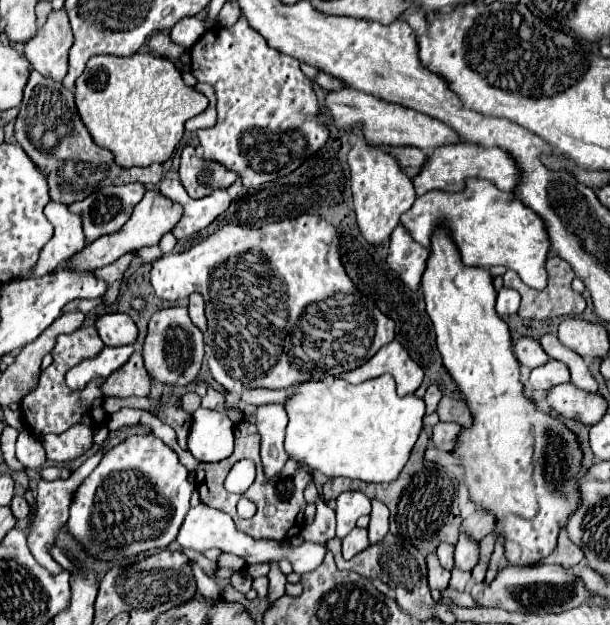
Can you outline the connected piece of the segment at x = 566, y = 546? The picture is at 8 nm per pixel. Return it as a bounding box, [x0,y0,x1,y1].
[540,527,584,567]

